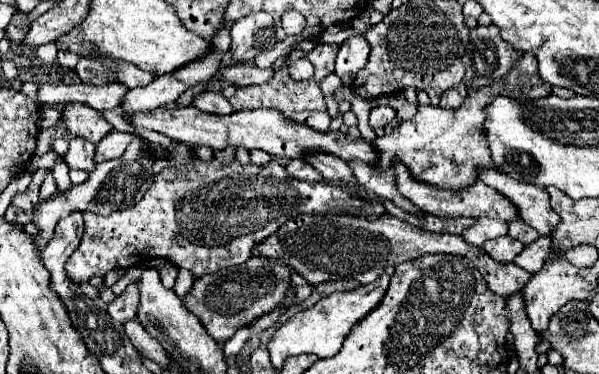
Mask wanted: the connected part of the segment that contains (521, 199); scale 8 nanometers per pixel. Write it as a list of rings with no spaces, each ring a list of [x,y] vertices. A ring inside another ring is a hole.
[[[494,169],[480,171],[480,181],[488,187],[496,187],[496,191],[504,191],[516,207],[520,207],[520,217],[540,231],[540,235],[550,235],[560,223],[560,215],[550,207],[550,195],[544,187],[536,187],[532,183],[520,183],[510,175]]]

